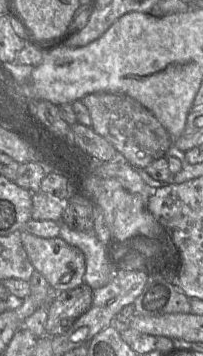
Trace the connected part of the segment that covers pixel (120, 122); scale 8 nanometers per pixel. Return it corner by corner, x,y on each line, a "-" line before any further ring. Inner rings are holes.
92,93
84,96
81,101
89,111
92,121
91,128
112,144
131,166
144,169
152,161
166,156
167,150
170,148
167,130
152,112
135,99
124,94

